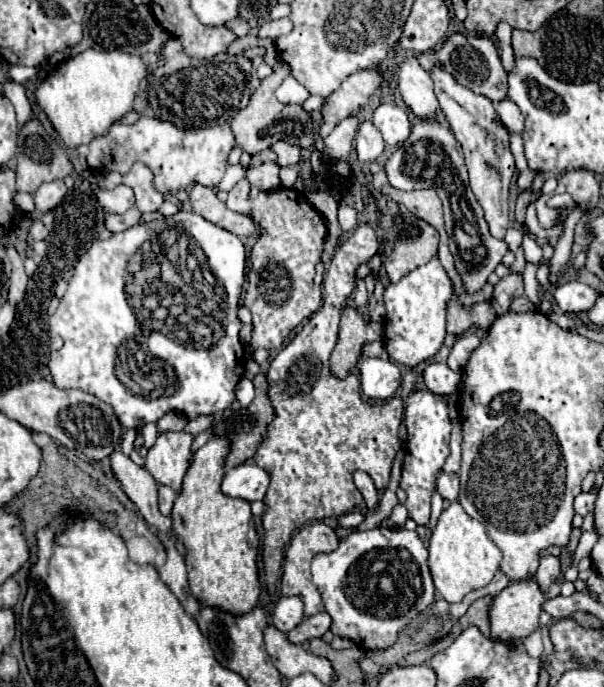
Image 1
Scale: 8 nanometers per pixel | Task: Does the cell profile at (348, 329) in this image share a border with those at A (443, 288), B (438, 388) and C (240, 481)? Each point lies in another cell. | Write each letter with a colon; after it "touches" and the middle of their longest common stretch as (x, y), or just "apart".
A: touches (382, 331)
B: apart
C: apart

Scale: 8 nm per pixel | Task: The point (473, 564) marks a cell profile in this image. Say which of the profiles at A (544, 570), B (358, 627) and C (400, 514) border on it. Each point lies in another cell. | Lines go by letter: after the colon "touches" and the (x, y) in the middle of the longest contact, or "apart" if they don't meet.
A: apart
B: touches (429, 570)
C: apart

